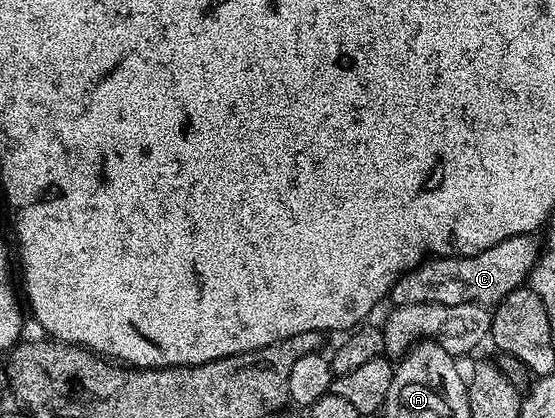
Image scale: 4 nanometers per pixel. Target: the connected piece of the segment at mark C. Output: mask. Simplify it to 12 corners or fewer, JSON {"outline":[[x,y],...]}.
{"outline":[[538,238],[426,259],[393,284],[394,306],[496,307],[528,282]]}

